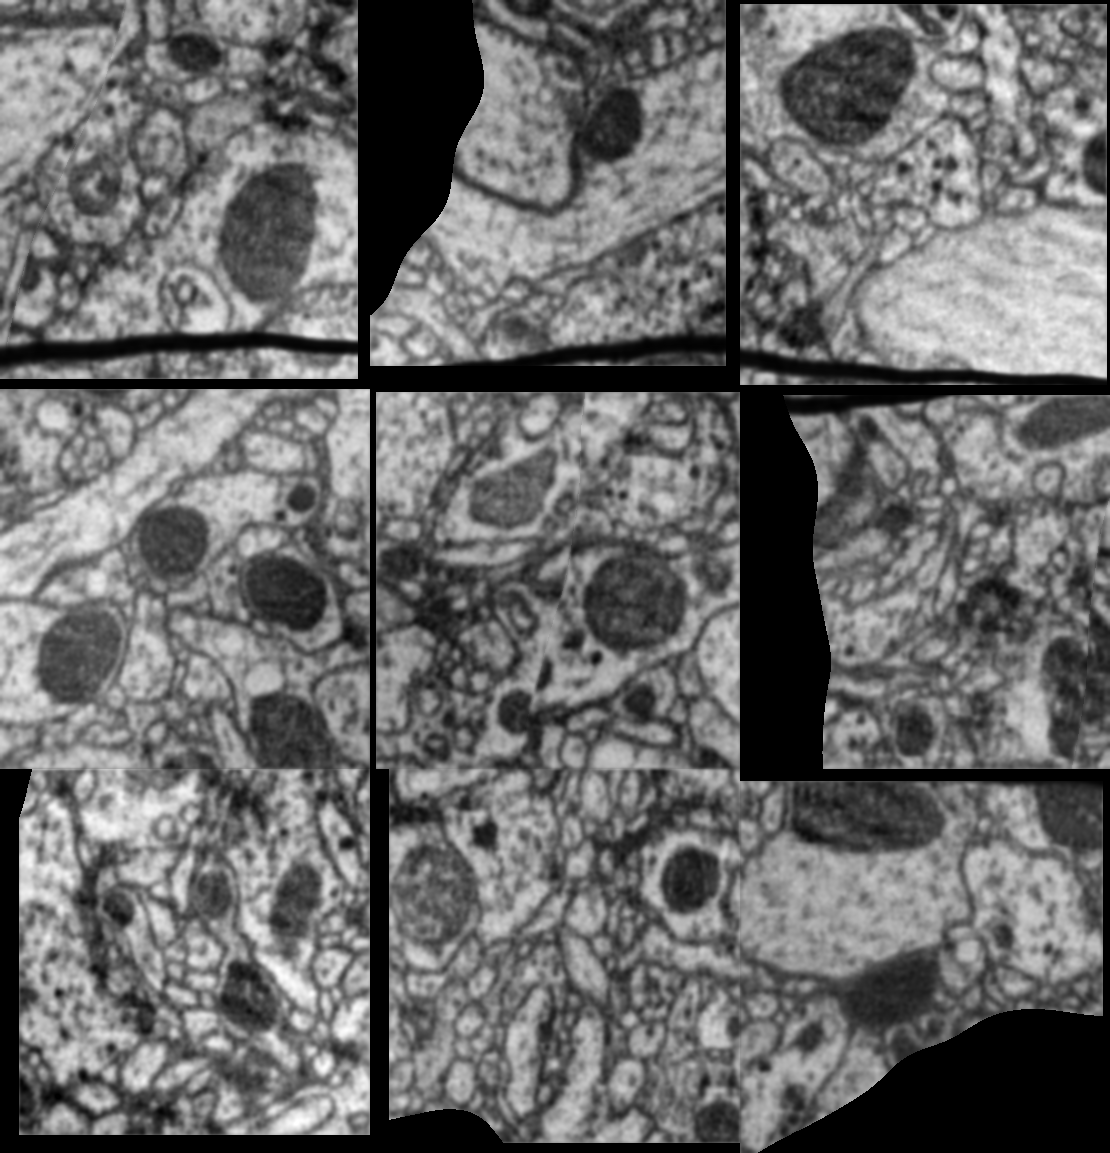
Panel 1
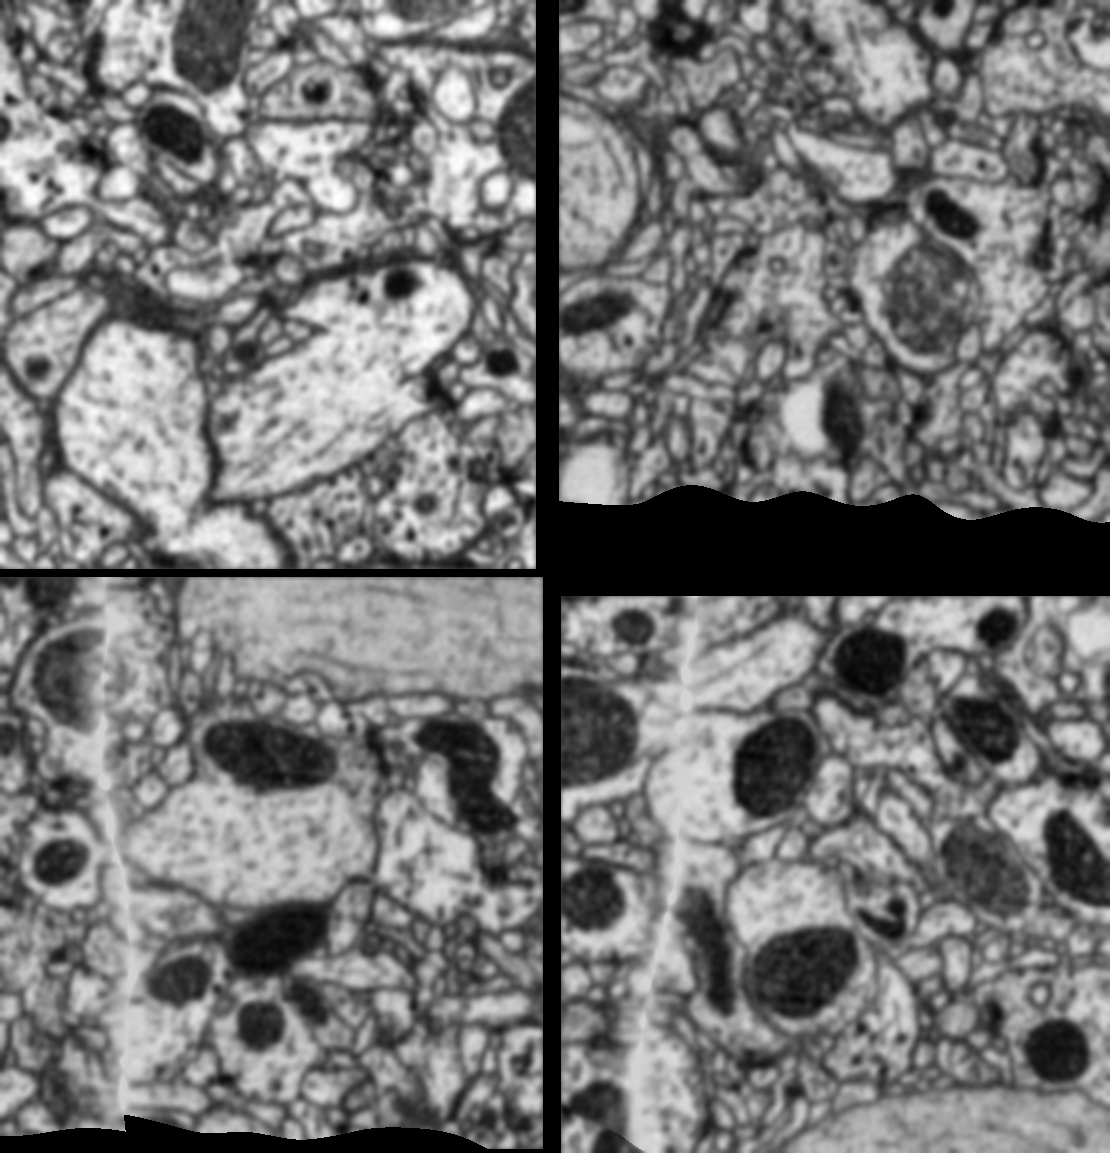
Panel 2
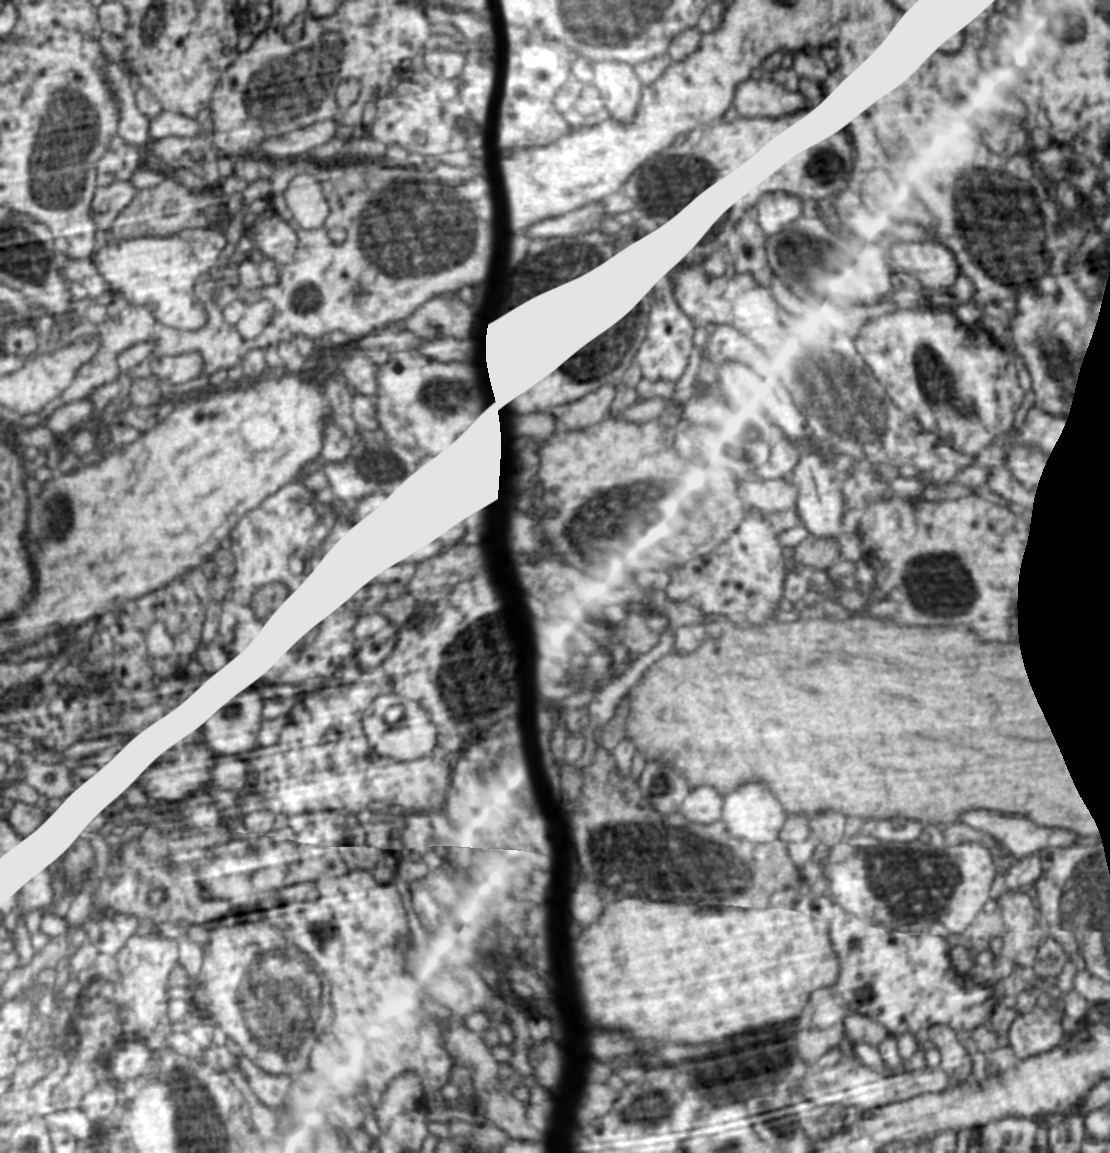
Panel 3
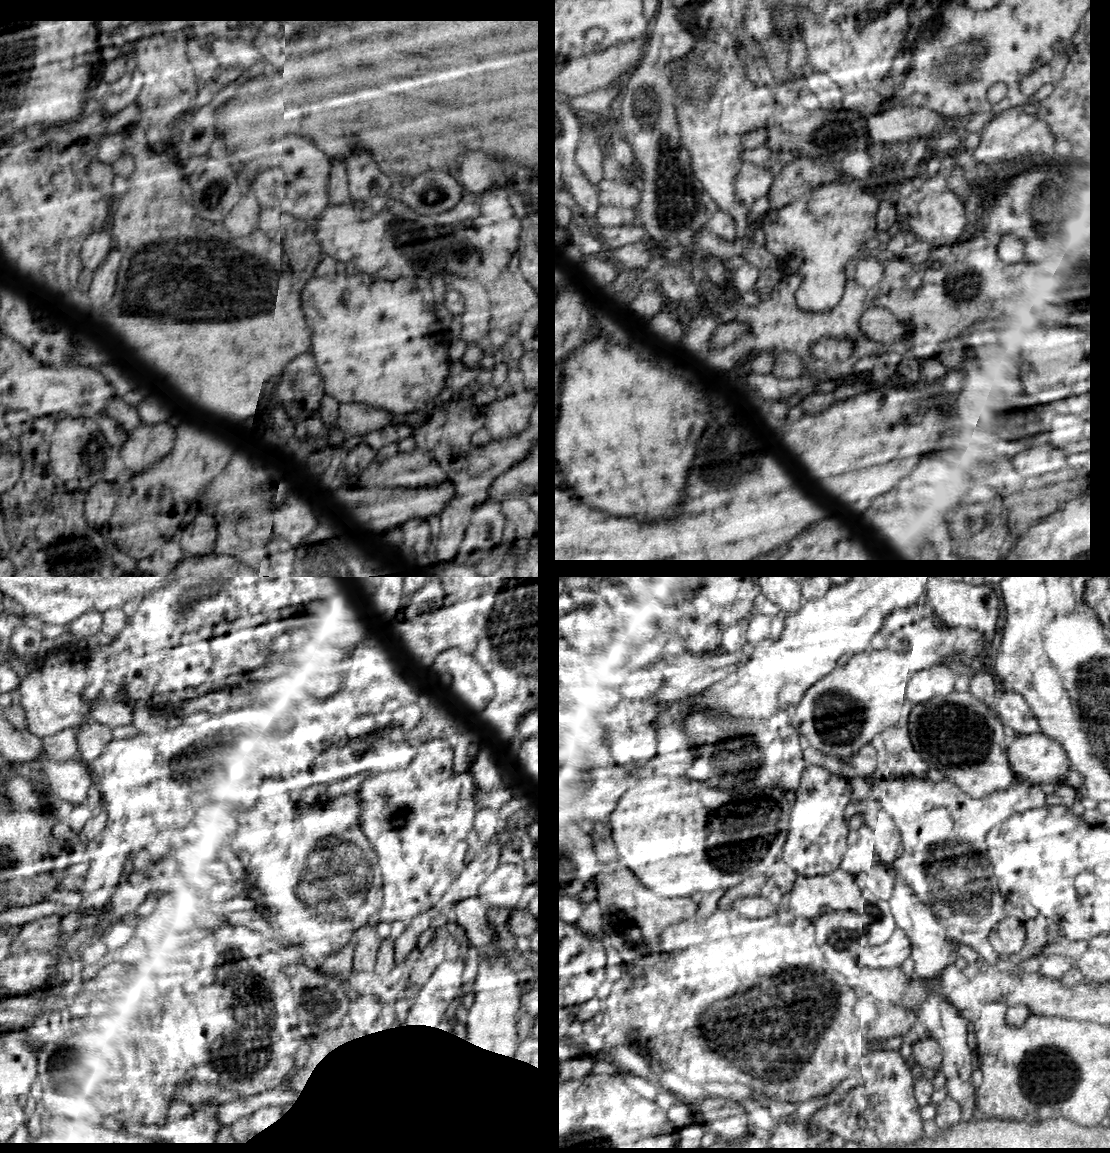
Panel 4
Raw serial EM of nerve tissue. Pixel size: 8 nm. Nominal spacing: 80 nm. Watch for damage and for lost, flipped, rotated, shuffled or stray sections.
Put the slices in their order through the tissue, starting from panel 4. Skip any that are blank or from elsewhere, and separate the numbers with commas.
4, 1, 3, 2

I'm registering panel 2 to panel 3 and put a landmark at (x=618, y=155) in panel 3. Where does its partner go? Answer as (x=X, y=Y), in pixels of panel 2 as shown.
(x=814, y=628)

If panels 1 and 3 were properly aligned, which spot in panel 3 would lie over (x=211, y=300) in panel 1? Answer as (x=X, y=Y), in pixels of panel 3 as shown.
(x=417, y=726)

